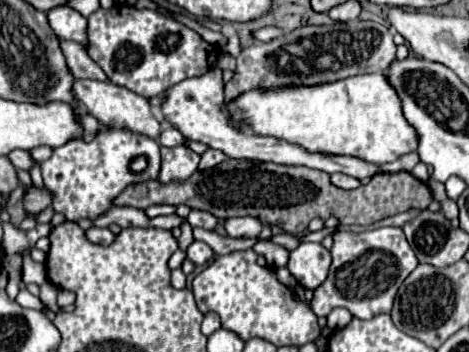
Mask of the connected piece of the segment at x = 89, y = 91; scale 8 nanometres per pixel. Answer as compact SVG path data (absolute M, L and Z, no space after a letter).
M75 80L73 92L79 98L79 102L85 106L85 110L99 120L101 126L129 130L129 132L143 134L153 140L159 138L161 124L159 124L157 116L151 112L151 104L145 96L139 96L139 94L135 94L123 86L117 86L113 82L95 82L95 80Z

